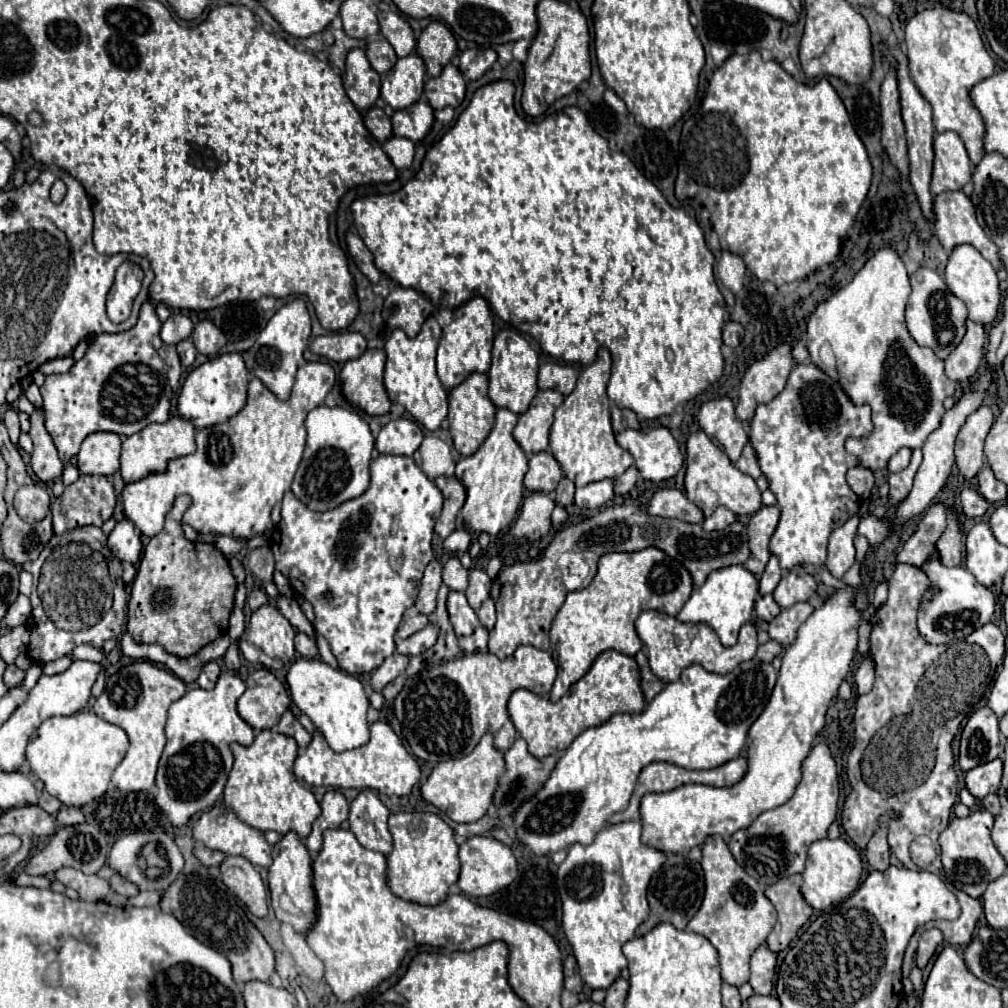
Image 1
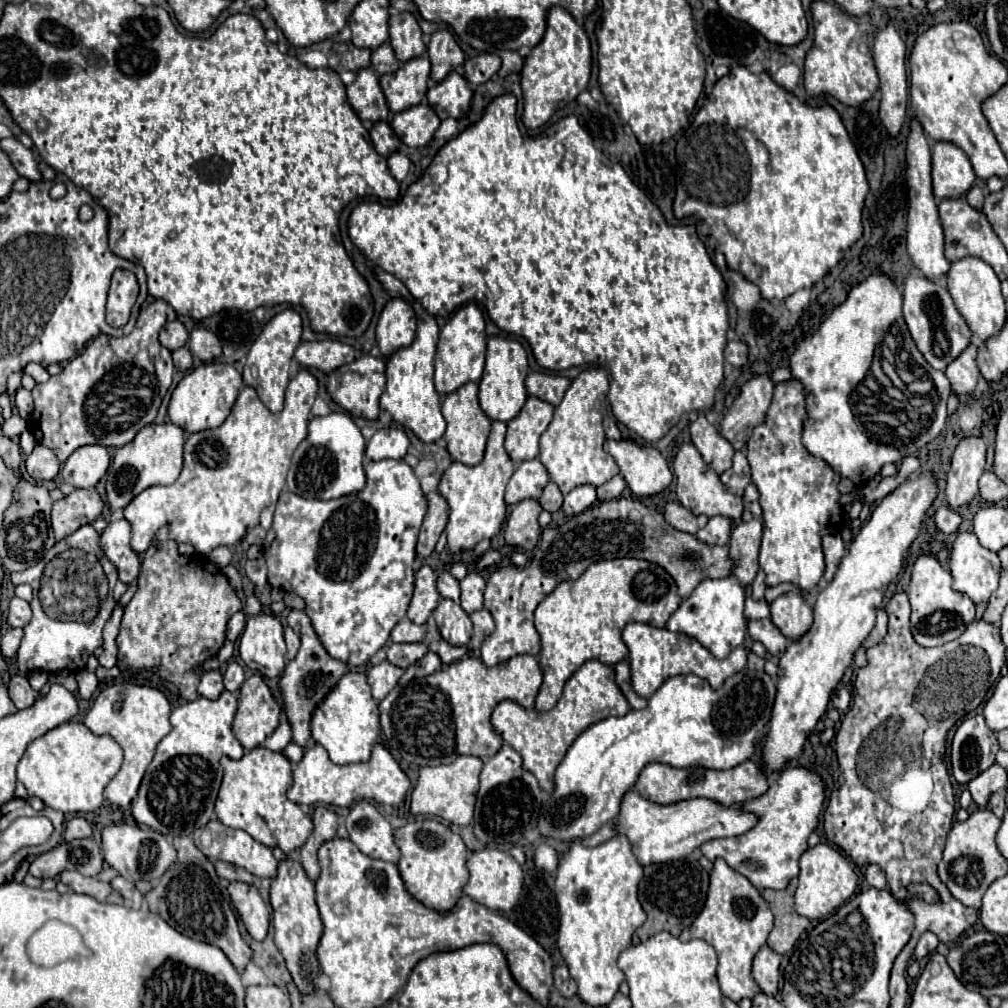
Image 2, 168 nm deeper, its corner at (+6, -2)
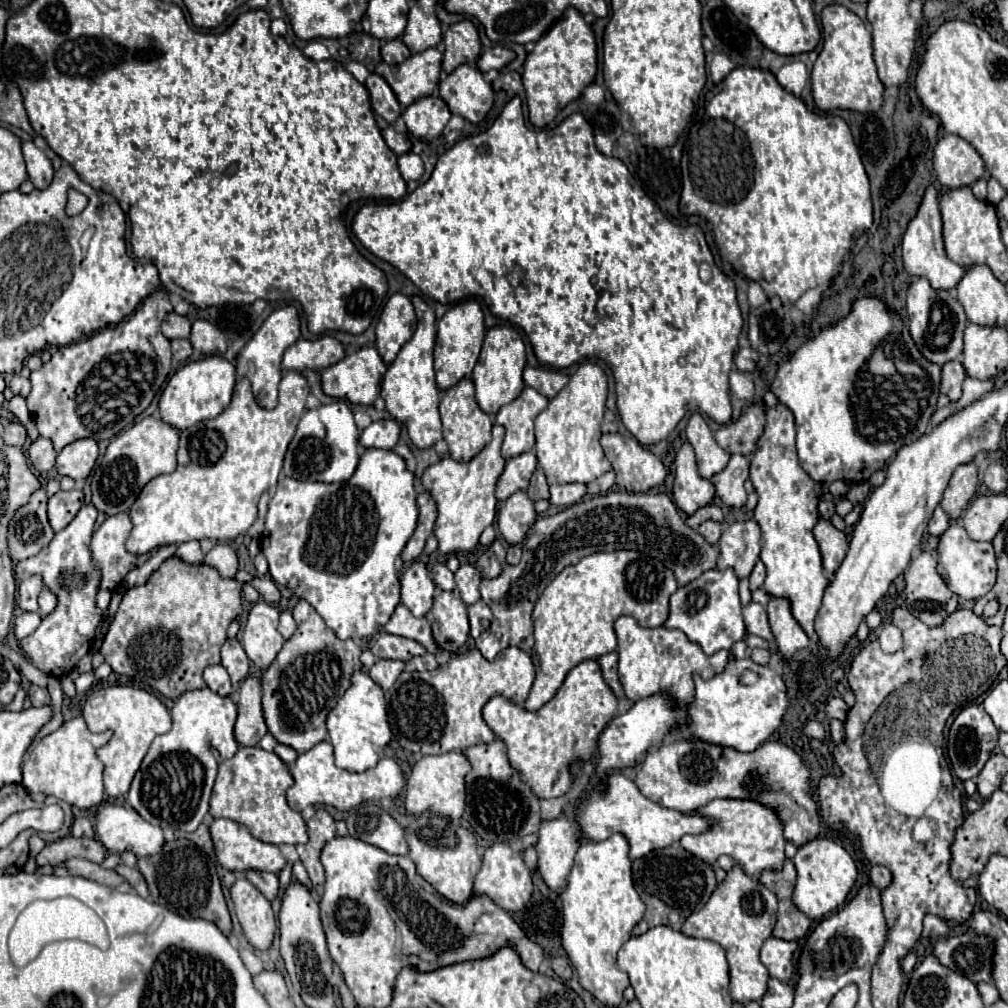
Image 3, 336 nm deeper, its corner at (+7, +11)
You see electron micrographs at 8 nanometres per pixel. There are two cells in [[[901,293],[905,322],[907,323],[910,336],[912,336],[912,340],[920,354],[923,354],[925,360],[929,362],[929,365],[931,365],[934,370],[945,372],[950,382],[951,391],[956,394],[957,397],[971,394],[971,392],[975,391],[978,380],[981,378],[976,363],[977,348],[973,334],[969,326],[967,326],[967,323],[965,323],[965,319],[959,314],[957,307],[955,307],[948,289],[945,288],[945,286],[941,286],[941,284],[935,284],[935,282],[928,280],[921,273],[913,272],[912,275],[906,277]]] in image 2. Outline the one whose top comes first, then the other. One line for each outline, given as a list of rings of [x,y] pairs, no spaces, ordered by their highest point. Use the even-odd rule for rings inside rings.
[[[921,273],[908,275],[901,293],[903,315],[914,344],[934,370],[944,371],[974,342],[969,326],[955,307],[948,289],[928,280]]]
[[[973,342],[944,370],[949,379],[951,391],[957,397],[975,391],[978,380],[981,378],[976,363],[976,354],[977,348]]]

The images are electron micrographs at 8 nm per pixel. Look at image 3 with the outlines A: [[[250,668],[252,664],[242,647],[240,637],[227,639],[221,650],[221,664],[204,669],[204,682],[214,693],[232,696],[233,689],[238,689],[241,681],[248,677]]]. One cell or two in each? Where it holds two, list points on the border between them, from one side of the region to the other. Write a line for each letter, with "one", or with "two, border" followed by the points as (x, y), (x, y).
A: two, border (221, 663), (229, 676), (232, 689)

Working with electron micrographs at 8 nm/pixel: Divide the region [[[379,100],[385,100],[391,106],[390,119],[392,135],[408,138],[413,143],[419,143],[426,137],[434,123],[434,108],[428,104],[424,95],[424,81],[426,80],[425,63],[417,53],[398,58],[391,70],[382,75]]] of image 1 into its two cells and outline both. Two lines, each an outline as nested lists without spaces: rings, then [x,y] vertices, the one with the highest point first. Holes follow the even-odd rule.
[[[417,53],[398,58],[393,68],[381,77],[379,100],[385,100],[391,106],[391,112],[404,111],[423,98],[426,69]]]
[[[420,98],[404,111],[394,111],[390,114],[392,135],[408,138],[413,143],[419,143],[426,137],[434,123],[434,108],[425,98]]]

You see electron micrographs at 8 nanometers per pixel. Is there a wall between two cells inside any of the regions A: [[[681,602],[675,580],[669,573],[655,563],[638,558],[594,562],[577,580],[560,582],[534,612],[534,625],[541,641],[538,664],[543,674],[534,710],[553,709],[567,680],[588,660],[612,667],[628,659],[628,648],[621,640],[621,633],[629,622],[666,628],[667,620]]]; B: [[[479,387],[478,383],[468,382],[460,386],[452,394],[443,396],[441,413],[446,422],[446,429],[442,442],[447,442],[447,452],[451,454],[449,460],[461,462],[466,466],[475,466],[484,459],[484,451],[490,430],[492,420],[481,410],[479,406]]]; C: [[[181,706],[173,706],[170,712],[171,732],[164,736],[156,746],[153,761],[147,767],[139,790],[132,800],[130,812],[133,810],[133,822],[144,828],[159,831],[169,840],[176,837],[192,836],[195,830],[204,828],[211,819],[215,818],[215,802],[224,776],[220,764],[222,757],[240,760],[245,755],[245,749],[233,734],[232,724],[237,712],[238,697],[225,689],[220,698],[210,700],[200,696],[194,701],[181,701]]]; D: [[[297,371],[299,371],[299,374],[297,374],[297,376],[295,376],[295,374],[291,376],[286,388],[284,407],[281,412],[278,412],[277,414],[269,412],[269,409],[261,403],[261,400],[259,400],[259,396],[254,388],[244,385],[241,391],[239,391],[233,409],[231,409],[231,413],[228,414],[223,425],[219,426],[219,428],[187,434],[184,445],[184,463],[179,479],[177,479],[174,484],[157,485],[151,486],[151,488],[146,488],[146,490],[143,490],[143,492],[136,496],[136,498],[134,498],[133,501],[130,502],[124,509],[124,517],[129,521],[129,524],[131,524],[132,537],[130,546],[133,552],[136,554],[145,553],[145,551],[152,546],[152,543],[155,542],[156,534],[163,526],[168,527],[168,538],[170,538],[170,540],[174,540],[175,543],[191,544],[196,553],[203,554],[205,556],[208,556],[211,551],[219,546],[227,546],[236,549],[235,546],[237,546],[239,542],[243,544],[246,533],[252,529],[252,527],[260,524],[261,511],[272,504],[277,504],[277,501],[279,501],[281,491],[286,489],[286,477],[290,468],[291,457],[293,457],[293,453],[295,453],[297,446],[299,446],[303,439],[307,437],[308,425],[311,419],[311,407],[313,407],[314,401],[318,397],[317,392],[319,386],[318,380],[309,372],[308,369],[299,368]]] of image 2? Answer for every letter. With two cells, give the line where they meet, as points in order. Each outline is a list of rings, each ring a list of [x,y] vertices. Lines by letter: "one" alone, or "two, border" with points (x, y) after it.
A: one
B: one
C: one
D: one

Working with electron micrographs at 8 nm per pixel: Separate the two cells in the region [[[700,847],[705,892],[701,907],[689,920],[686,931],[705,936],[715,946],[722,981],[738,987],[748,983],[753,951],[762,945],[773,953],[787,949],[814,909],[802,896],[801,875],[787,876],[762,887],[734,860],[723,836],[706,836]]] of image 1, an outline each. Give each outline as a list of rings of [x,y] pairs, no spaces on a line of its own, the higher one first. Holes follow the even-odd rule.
[[[706,836],[700,847],[705,892],[701,907],[689,920],[686,931],[705,936],[715,946],[722,981],[738,987],[748,983],[753,951],[766,945],[767,936],[777,923],[778,915],[764,894],[764,887],[734,860],[726,838]]]
[[[794,874],[764,887],[764,894],[778,915],[777,923],[766,941],[767,948],[773,953],[787,949],[813,914],[813,907],[802,896],[801,885],[801,875]]]

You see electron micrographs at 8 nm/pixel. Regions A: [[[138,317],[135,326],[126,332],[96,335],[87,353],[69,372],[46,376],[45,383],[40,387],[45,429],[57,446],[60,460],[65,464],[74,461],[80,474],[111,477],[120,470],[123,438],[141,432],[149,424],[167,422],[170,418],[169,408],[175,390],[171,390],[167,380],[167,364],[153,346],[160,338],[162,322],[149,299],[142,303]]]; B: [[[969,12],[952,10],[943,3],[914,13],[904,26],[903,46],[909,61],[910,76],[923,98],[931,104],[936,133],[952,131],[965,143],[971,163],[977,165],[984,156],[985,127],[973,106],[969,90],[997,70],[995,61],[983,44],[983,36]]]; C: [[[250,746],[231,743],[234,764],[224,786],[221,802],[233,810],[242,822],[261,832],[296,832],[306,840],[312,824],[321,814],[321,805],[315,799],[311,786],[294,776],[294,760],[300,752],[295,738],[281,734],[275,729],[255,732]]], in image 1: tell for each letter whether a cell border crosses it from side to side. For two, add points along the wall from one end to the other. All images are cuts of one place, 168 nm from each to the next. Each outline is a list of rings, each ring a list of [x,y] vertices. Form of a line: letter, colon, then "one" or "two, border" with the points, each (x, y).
A: two, border (123, 437), (114, 431), (93, 431), (80, 443), (74, 460)
B: one
C: one

